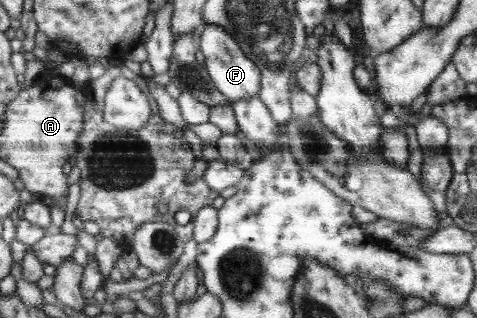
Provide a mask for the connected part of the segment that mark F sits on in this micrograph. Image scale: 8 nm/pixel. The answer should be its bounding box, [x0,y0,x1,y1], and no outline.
[200,24,260,101]

